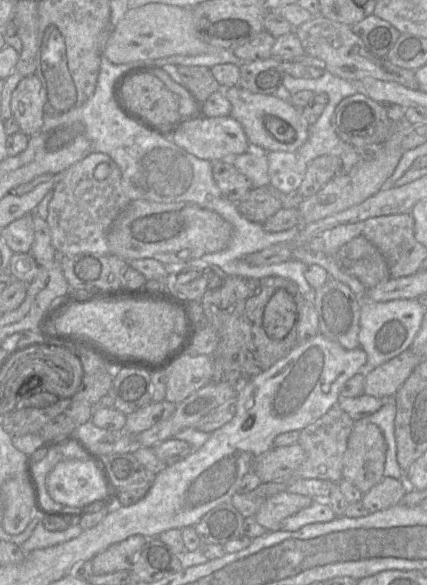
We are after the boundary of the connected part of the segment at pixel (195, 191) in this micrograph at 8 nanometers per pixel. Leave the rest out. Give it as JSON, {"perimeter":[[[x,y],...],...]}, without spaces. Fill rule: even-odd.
{"perimeter":[[[220,49],[213,54],[196,56],[173,55],[150,61],[136,61],[125,64],[113,64],[104,54],[101,54],[100,69],[93,95],[80,107],[60,115],[51,116],[44,113],[41,130],[50,130],[63,124],[81,122],[85,126],[86,135],[91,144],[91,152],[101,152],[110,156],[121,171],[122,188],[130,200],[149,200],[161,203],[191,202],[202,208],[218,213],[233,226],[233,234],[227,248],[222,251],[203,255],[202,262],[216,265],[227,275],[238,275],[247,278],[263,278],[279,276],[295,282],[305,299],[314,303],[315,290],[305,279],[305,266],[315,264],[328,272],[329,276],[347,286],[359,298],[366,298],[367,288],[355,277],[345,274],[337,266],[333,256],[324,252],[313,252],[308,247],[298,247],[292,252],[291,259],[271,265],[252,266],[243,260],[251,253],[259,252],[274,244],[288,242],[299,232],[301,226],[296,226],[281,232],[268,232],[263,224],[246,219],[238,210],[237,203],[223,197],[213,178],[213,163],[188,153],[177,146],[171,139],[164,139],[151,133],[132,121],[119,107],[115,95],[115,87],[120,77],[133,67],[152,65],[191,65],[205,66],[209,69],[217,64],[232,63],[240,66],[242,63],[232,50]]]}

